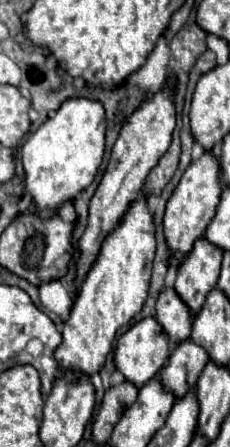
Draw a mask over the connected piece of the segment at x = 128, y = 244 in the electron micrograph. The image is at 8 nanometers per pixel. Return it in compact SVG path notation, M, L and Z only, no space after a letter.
M140 191L116 229L106 235L92 269L80 285L72 313L64 323L64 339L54 353L56 361L62 363L62 369L74 369L88 375L102 369L106 355L112 349L116 331L128 325L148 297L154 251L154 217L148 211L144 191Z

